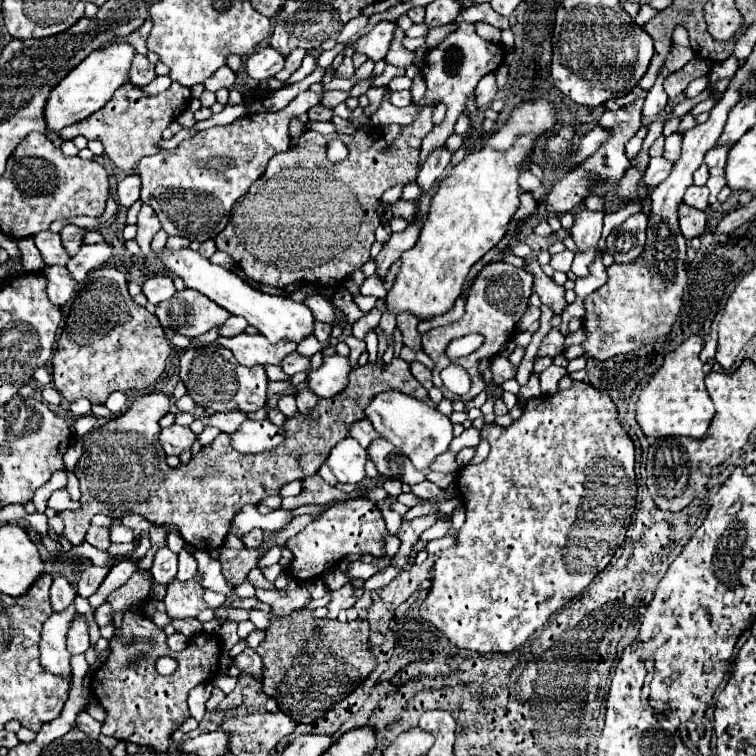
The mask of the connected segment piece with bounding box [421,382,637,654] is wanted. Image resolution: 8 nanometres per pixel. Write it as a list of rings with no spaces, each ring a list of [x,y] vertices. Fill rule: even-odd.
[[[573,382],[573,386],[569,390],[561,390],[551,396],[537,396],[537,398],[527,400],[521,420],[513,422],[507,428],[501,428],[497,424],[485,424],[481,430],[481,438],[489,440],[491,452],[489,452],[487,460],[483,460],[479,466],[465,466],[457,478],[459,494],[465,502],[465,510],[467,510],[467,520],[461,526],[461,530],[457,532],[455,544],[451,548],[443,550],[439,554],[439,560],[433,566],[433,570],[435,570],[433,586],[421,604],[421,618],[435,624],[449,638],[449,642],[459,648],[467,648],[467,650],[473,650],[479,654],[513,652],[539,626],[543,626],[555,610],[563,608],[569,600],[579,596],[589,586],[591,572],[569,572],[569,568],[565,568],[565,544],[569,544],[569,532],[573,532],[573,524],[577,524],[577,520],[581,520],[581,516],[585,516],[585,508],[581,508],[581,504],[585,504],[585,500],[589,500],[589,496],[593,496],[593,492],[601,492],[601,488],[609,488],[609,492],[613,492],[613,488],[625,488],[625,492],[633,492],[633,488],[637,488],[635,472],[633,472],[635,452],[633,452],[631,438],[627,436],[623,426],[617,422],[617,408],[611,402],[609,394],[595,390],[591,384],[585,384],[585,382]],[[551,556],[559,556],[557,562],[553,562],[553,560],[549,562]]]

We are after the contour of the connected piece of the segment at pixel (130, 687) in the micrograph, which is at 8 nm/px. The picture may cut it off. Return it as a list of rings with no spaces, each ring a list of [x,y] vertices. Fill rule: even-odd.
[[[149,570],[135,572],[127,580],[127,584],[123,584],[107,598],[107,602],[115,610],[124,611],[123,624],[121,624],[121,634],[109,640],[111,654],[103,662],[103,668],[99,668],[93,674],[91,690],[95,700],[107,712],[107,720],[101,726],[101,734],[113,736],[117,740],[133,742],[139,746],[151,746],[157,754],[165,754],[171,742],[171,734],[181,726],[183,720],[189,718],[189,708],[187,708],[189,690],[215,676],[215,670],[219,668],[221,646],[215,634],[199,632],[189,640],[189,648],[181,652],[171,652],[165,642],[167,636],[161,632],[161,628],[157,628],[149,618],[137,612],[142,602],[149,598],[149,580],[153,580]],[[133,636],[141,640],[125,648],[125,642]],[[147,638],[151,638],[153,644],[147,644],[145,642]],[[169,654],[179,662],[179,668],[175,670],[173,676],[159,676],[155,670],[155,660],[159,656],[169,656]],[[137,656],[139,660],[135,662],[135,666],[131,666]]]

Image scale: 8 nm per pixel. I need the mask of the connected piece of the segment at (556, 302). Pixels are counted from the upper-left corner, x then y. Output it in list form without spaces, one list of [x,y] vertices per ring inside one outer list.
[[[529,260],[529,262],[527,262],[527,270],[529,270],[529,272],[533,274],[533,278],[535,278],[535,290],[537,290],[539,298],[541,298],[541,302],[543,302],[545,306],[553,308],[553,312],[561,316],[563,310],[565,310],[565,306],[567,306],[565,288],[559,286],[559,284],[555,284],[549,276],[545,276],[545,274],[541,272],[541,266],[539,266],[537,260]]]

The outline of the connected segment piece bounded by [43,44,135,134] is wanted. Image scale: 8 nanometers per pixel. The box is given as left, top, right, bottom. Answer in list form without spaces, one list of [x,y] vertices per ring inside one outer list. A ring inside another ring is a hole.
[[[113,44],[105,50],[91,52],[91,56],[85,58],[77,68],[73,68],[49,94],[45,110],[43,110],[47,130],[59,134],[65,126],[81,122],[93,112],[97,112],[99,108],[103,108],[111,100],[113,92],[121,84],[125,84],[125,80],[129,80],[127,72],[129,72],[133,54],[135,54],[135,48],[129,44]]]

